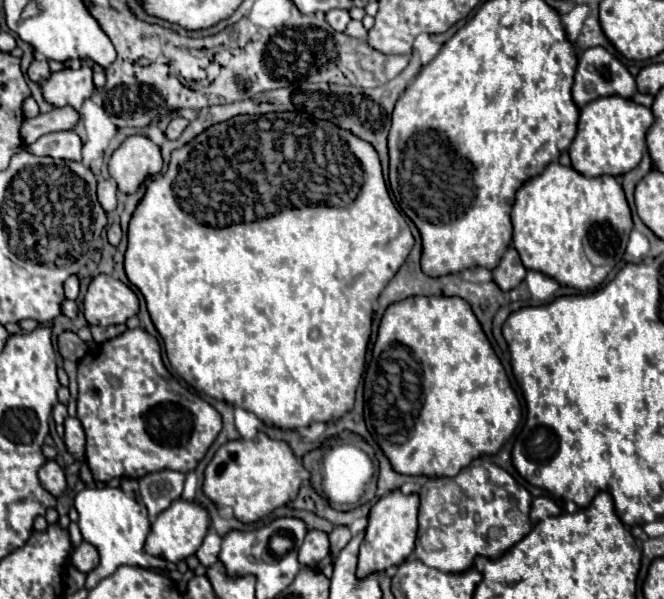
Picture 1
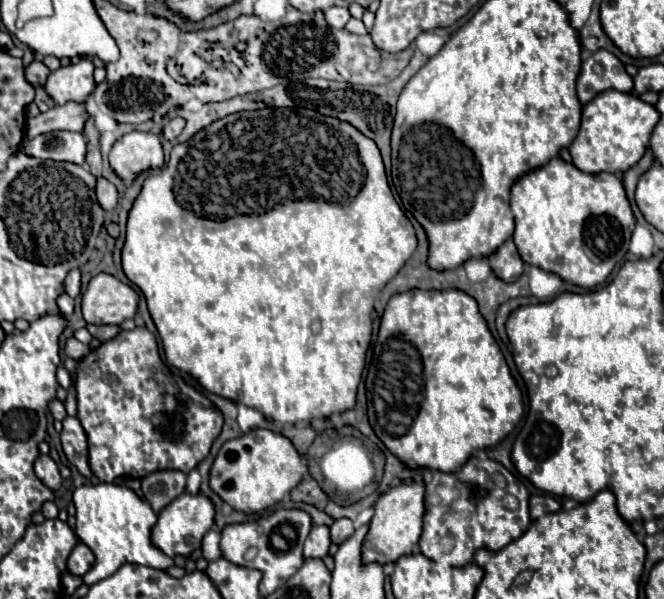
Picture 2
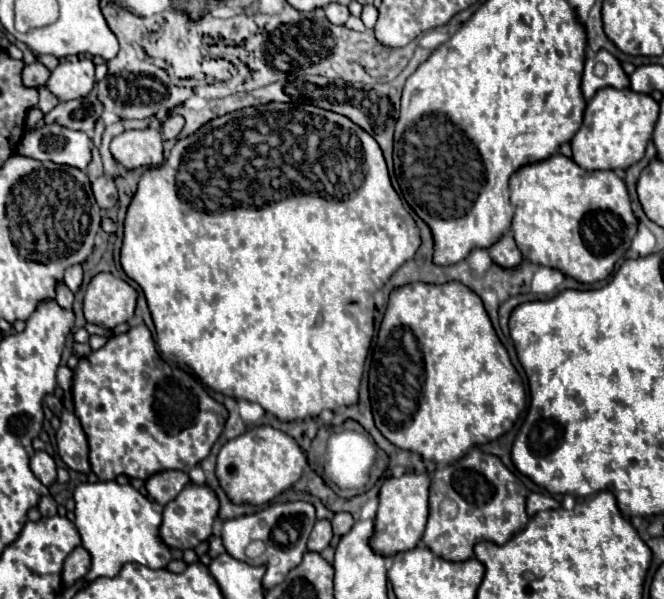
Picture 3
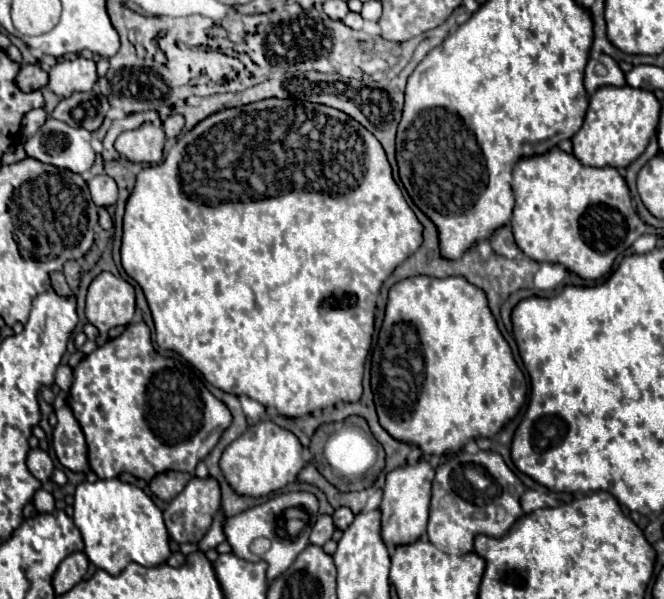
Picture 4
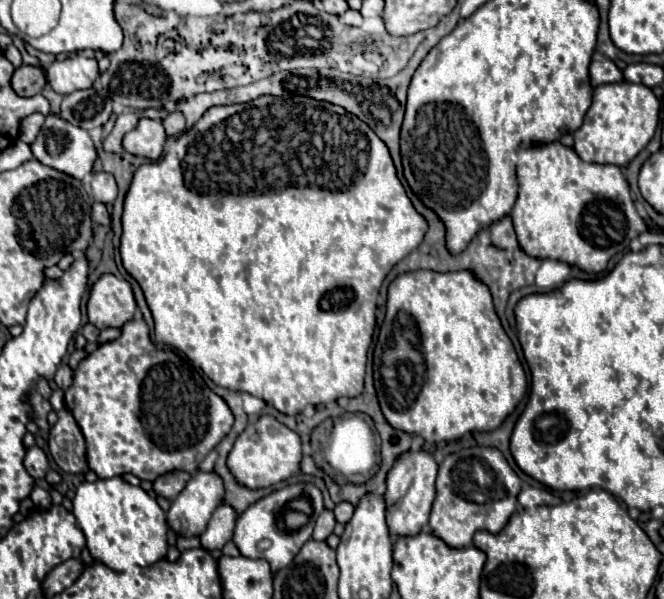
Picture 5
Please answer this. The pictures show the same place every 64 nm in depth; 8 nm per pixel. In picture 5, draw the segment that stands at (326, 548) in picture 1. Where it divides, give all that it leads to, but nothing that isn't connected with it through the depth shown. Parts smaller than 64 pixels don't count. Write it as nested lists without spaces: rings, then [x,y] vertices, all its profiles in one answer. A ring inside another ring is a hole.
[[[324,510],[324,512],[318,516],[318,520],[316,520],[316,528],[314,528],[312,538],[314,538],[314,540],[326,540],[326,538],[332,534],[334,524],[336,524],[334,512],[332,512],[332,510]]]

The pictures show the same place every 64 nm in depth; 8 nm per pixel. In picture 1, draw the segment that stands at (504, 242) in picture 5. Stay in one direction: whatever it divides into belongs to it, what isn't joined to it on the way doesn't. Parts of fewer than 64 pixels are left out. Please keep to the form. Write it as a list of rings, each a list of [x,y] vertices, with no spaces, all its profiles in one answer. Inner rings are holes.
[[[512,244],[508,246],[506,254],[500,258],[496,268],[492,268],[492,276],[494,276],[494,282],[502,290],[512,290],[524,280],[526,268],[522,266],[520,256],[518,256],[518,252],[516,252],[516,248]]]

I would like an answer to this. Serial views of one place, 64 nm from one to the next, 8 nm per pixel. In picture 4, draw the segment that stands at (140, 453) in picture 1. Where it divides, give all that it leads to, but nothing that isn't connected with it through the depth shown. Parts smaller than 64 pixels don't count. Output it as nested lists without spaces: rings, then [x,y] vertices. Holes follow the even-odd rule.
[[[138,322],[138,324],[128,324],[126,330],[114,338],[114,340],[108,340],[104,346],[96,348],[92,354],[84,356],[80,360],[80,364],[74,368],[74,384],[70,388],[70,394],[68,394],[68,406],[72,408],[84,436],[86,436],[86,444],[88,444],[88,462],[90,462],[90,468],[96,472],[98,478],[116,478],[120,476],[122,472],[130,472],[132,476],[136,478],[142,478],[142,480],[152,480],[156,474],[160,472],[166,472],[166,470],[180,470],[180,472],[188,472],[188,474],[194,474],[194,468],[200,460],[204,460],[212,448],[218,444],[220,436],[230,428],[232,424],[232,414],[228,410],[228,406],[218,400],[206,386],[204,386],[204,380],[200,378],[200,374],[196,374],[196,370],[188,364],[182,364],[174,358],[168,358],[168,356],[162,356],[154,350],[152,346],[152,340],[150,340],[150,330],[144,322]]]

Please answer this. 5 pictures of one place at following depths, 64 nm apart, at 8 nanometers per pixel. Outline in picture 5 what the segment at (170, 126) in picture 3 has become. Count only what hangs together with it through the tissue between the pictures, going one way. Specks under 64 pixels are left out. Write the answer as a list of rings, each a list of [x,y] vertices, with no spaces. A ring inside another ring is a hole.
[[[170,112],[162,122],[164,122],[164,128],[166,128],[168,136],[176,136],[186,128],[186,120],[184,120],[182,112]]]

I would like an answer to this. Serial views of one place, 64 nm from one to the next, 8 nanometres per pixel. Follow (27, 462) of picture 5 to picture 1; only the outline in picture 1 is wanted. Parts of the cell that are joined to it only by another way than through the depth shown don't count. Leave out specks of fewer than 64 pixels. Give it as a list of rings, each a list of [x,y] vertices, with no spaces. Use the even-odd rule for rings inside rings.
[[[46,460],[44,466],[38,470],[38,478],[42,482],[42,486],[54,494],[54,496],[60,496],[62,490],[66,488],[66,478],[64,478],[64,472],[62,468],[54,462],[54,460]]]

